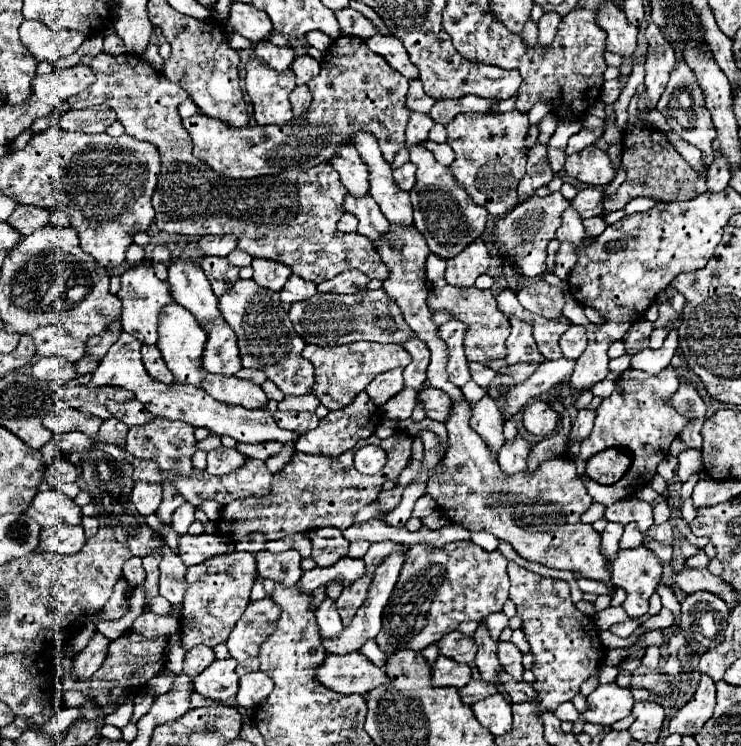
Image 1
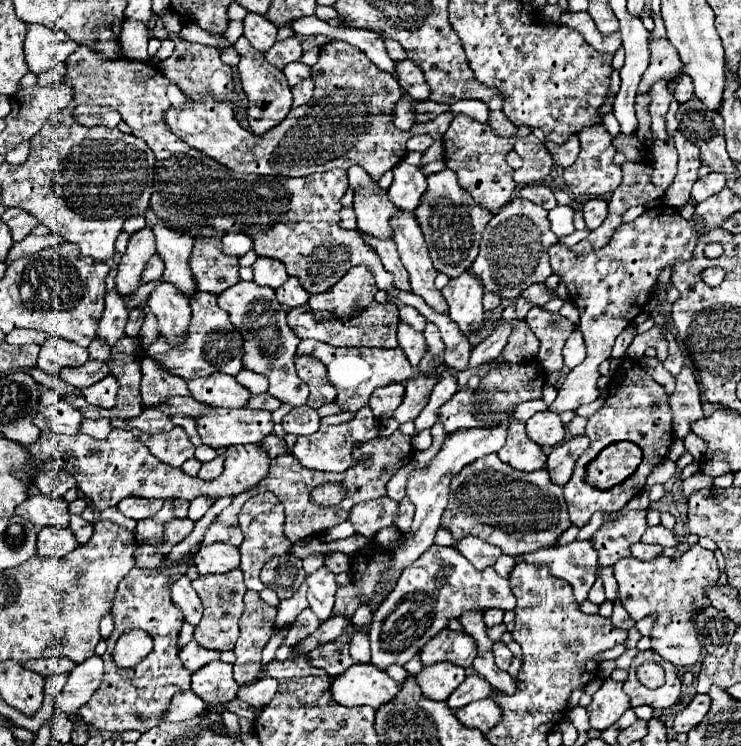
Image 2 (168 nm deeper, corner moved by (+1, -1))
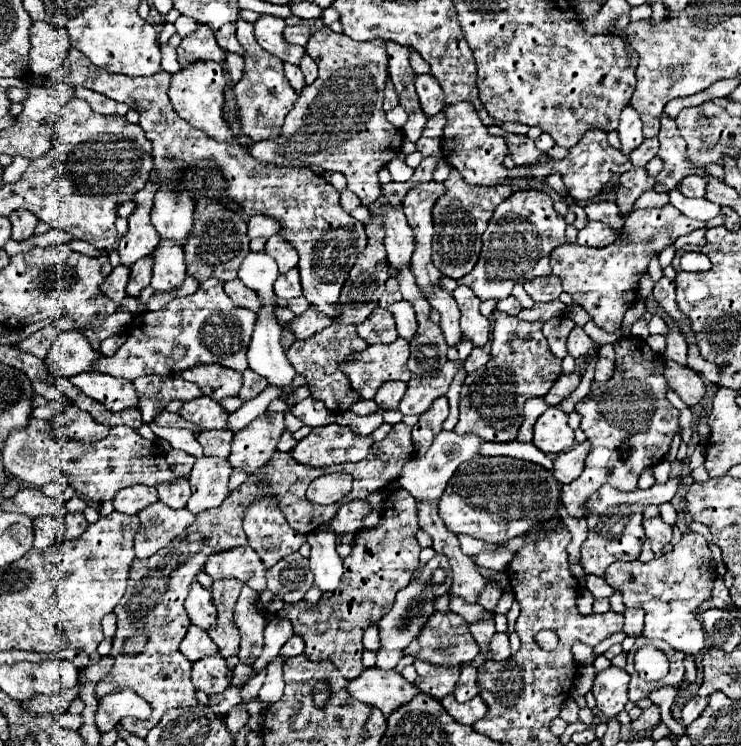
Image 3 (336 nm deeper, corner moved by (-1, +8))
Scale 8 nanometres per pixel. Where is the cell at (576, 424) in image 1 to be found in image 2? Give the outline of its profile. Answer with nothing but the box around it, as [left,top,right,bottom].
[547,434,589,486]

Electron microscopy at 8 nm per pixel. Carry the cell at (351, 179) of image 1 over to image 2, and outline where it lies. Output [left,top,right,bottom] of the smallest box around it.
[347,164,397,236]

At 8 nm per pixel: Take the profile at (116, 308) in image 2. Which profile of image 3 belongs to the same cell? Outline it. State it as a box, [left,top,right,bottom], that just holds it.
[103,265,129,303]

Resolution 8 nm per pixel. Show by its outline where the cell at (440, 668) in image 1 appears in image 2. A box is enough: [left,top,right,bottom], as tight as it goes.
[417,664,465,700]

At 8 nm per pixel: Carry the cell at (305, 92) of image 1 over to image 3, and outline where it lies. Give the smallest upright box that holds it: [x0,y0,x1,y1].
[299,53,317,85]

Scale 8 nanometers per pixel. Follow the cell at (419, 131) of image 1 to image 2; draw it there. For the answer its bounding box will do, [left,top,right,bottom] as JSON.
[407,134,433,152]

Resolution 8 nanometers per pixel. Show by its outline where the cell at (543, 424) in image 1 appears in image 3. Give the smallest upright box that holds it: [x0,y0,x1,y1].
[533,407,575,453]

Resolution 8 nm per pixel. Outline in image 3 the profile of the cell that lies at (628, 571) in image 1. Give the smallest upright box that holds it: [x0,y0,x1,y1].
[605,531,715,699]

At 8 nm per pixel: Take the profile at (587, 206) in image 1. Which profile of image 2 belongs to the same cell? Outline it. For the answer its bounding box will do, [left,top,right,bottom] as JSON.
[583,198,607,230]

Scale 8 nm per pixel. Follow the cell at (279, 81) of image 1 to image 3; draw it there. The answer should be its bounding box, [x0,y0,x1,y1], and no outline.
[235,19,297,141]

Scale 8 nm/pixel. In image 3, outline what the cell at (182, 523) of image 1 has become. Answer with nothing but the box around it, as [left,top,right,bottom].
[157,477,191,509]

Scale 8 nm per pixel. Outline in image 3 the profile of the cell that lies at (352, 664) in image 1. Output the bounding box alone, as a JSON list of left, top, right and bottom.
[349,667,419,717]

